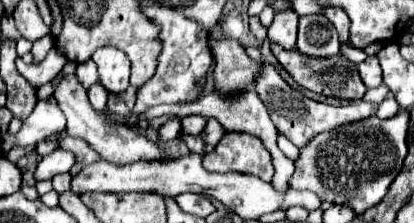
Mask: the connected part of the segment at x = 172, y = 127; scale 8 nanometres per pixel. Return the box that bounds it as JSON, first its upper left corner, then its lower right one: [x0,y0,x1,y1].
[157,117,181,142]

